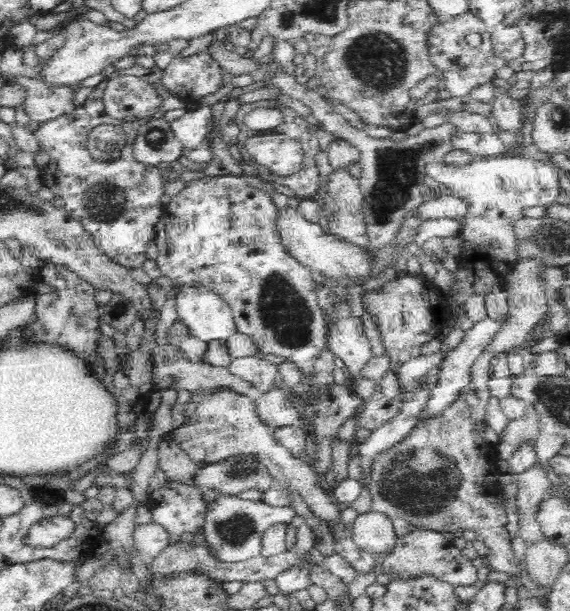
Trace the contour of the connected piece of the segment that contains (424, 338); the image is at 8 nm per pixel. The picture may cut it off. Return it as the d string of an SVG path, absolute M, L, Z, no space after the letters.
M408 271L397 275L385 288L366 291L362 299L366 310L377 317L383 346L385 352L390 355L391 370L395 373L404 362L421 354L422 344L440 336L445 318L451 314L447 295L442 294L432 280L426 279L422 274L410 274Z

